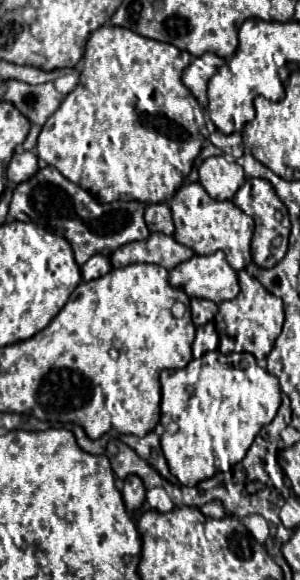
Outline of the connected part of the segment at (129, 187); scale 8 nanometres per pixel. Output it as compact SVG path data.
M110 23L98 27L94 33L90 33L88 41L86 41L86 49L84 49L84 63L80 67L80 83L78 87L66 95L66 99L60 103L58 111L54 111L54 115L44 123L40 135L38 135L38 157L42 161L46 161L48 165L56 167L66 179L70 179L72 183L78 183L80 187L92 191L98 195L100 201L110 203L116 199L122 201L142 201L142 203L164 203L168 201L174 193L176 187L180 187L184 183L184 179L188 177L192 163L196 159L196 155L202 149L204 139L208 137L206 129L204 129L204 111L198 103L198 99L190 93L190 89L182 83L182 71L188 67L190 63L190 53L188 51L180 51L170 43L160 43L148 37L142 37L130 29L124 27L114 27Z

